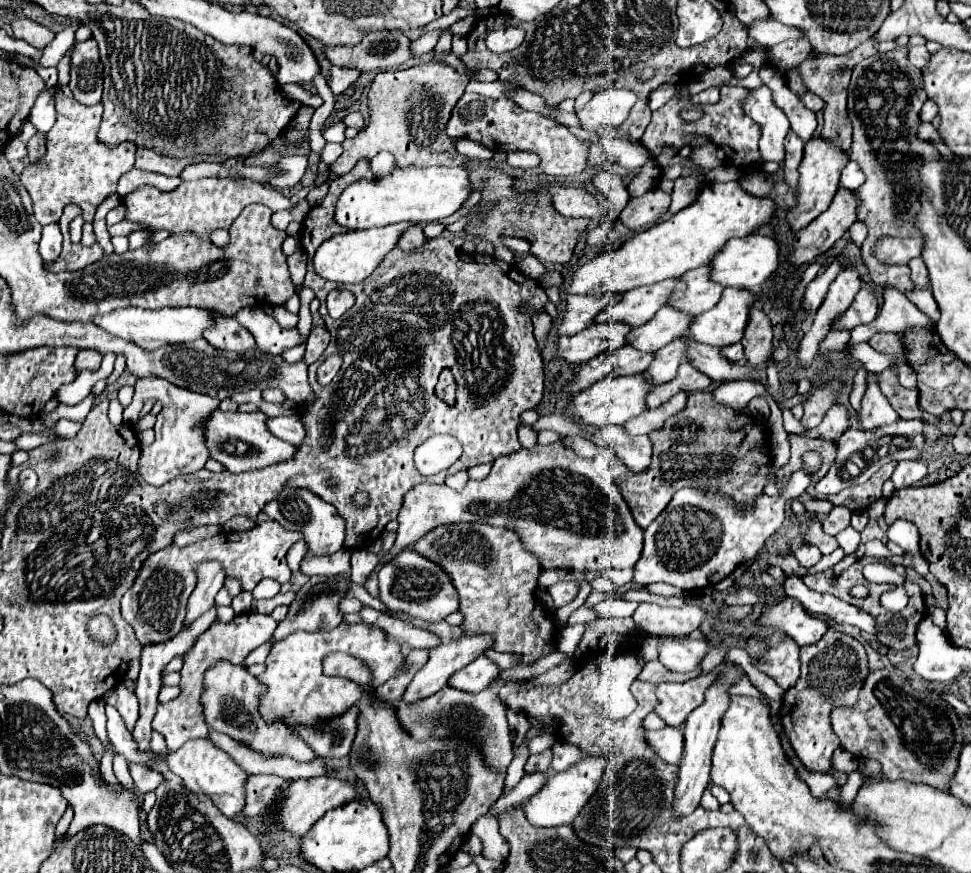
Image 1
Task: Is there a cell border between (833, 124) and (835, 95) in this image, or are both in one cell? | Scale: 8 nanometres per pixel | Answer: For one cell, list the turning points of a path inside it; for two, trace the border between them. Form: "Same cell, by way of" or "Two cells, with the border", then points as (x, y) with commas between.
Same cell, by way of (835, 119)

